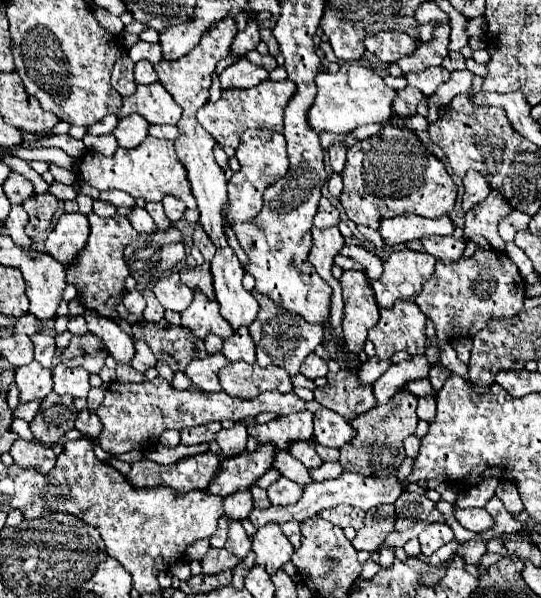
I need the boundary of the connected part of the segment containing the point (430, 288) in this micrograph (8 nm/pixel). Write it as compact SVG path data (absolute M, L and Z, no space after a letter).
M478 249L472 257L462 257L456 263L436 263L434 275L424 283L416 305L420 311L434 321L436 341L426 339L428 363L440 361L440 345L452 343L458 337L474 337L490 319L502 319L518 315L524 307L524 279L518 267L510 261L504 251Z

